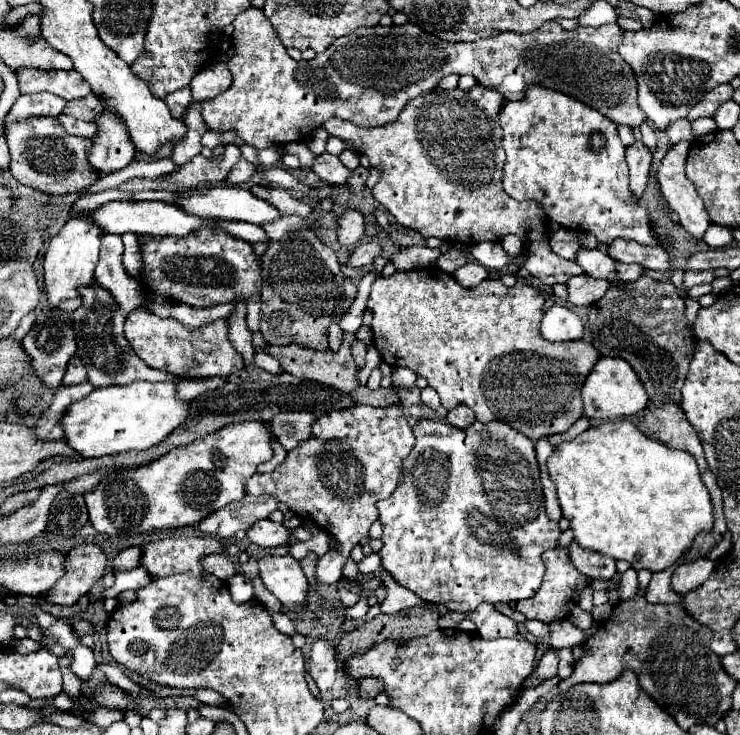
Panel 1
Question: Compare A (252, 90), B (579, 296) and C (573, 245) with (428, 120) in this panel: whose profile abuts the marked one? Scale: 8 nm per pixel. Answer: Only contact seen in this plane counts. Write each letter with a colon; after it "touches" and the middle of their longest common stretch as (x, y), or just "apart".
A: touches (379, 125)
B: touches (574, 276)
C: touches (555, 253)

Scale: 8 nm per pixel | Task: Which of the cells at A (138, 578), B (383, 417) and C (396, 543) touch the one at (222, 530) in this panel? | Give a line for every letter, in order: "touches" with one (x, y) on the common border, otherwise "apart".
A: apart
B: touches (264, 493)
C: apart

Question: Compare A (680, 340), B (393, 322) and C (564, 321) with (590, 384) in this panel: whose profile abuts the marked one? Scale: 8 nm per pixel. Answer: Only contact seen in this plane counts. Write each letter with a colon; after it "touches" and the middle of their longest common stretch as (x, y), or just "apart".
A: touches (636, 373)
B: touches (583, 383)
C: apart

